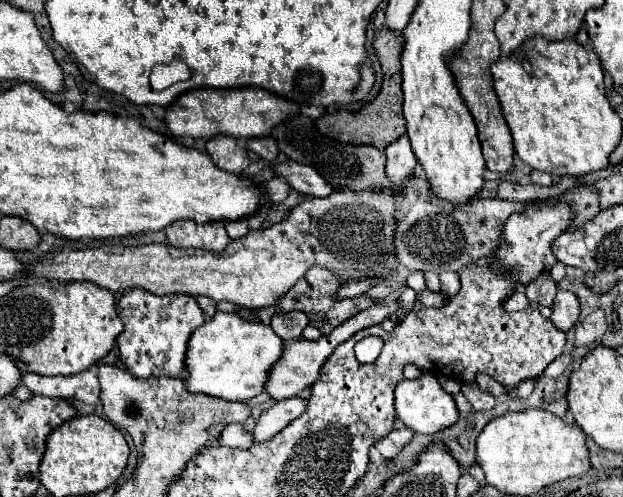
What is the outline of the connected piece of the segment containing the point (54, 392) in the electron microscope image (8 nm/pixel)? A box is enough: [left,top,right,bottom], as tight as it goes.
[23,370,99,404]

